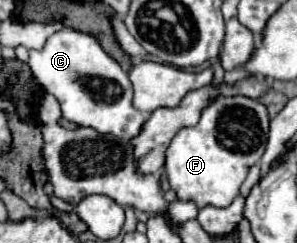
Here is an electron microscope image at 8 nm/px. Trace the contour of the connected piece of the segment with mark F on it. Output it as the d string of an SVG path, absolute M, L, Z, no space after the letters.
M218 95L202 109L200 121L194 127L184 127L172 137L172 143L168 145L168 151L166 151L166 165L164 165L168 183L178 199L182 199L182 201L194 199L198 209L202 209L206 205L224 209L234 201L234 197L238 197L240 185L244 183L248 169L254 163L258 163L264 153L266 141L268 141L266 105L262 105L258 99L250 99L244 95L232 95L232 97Z

